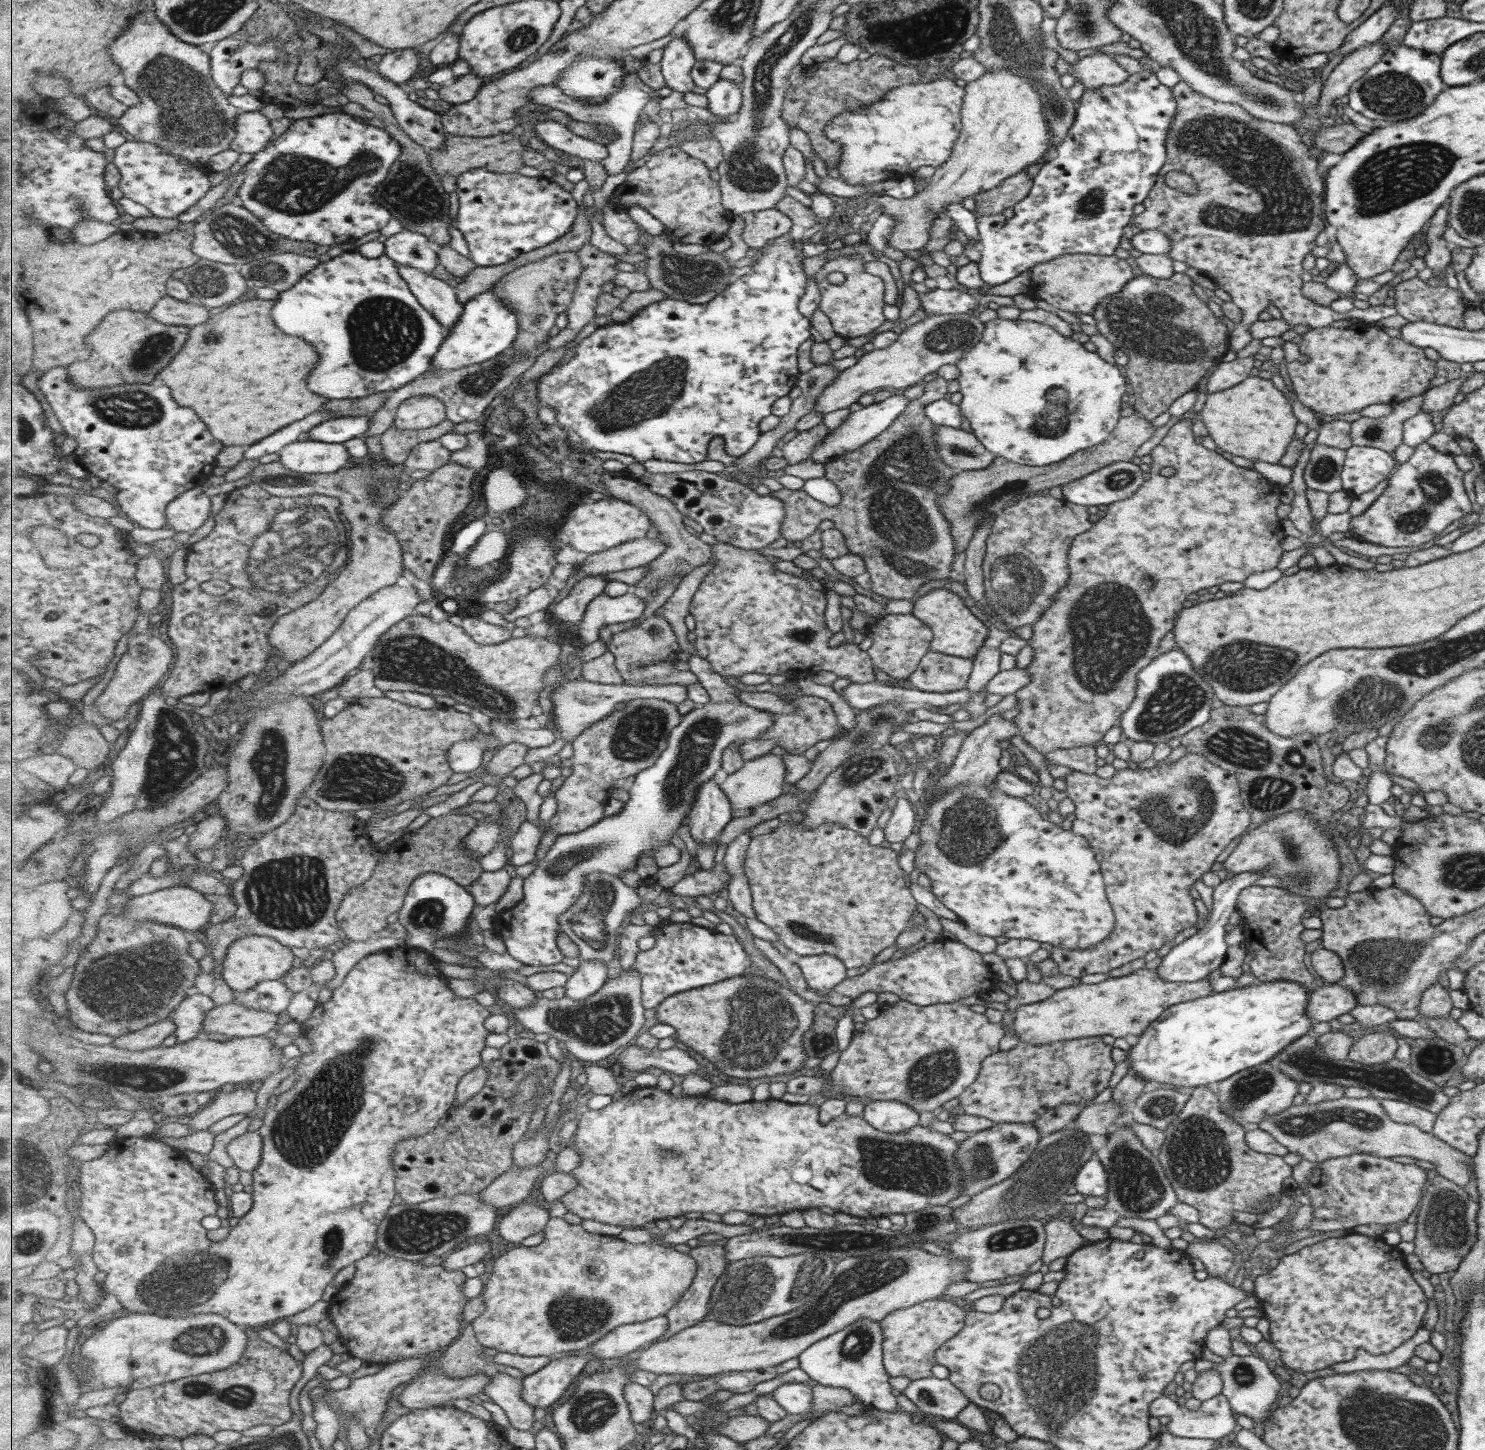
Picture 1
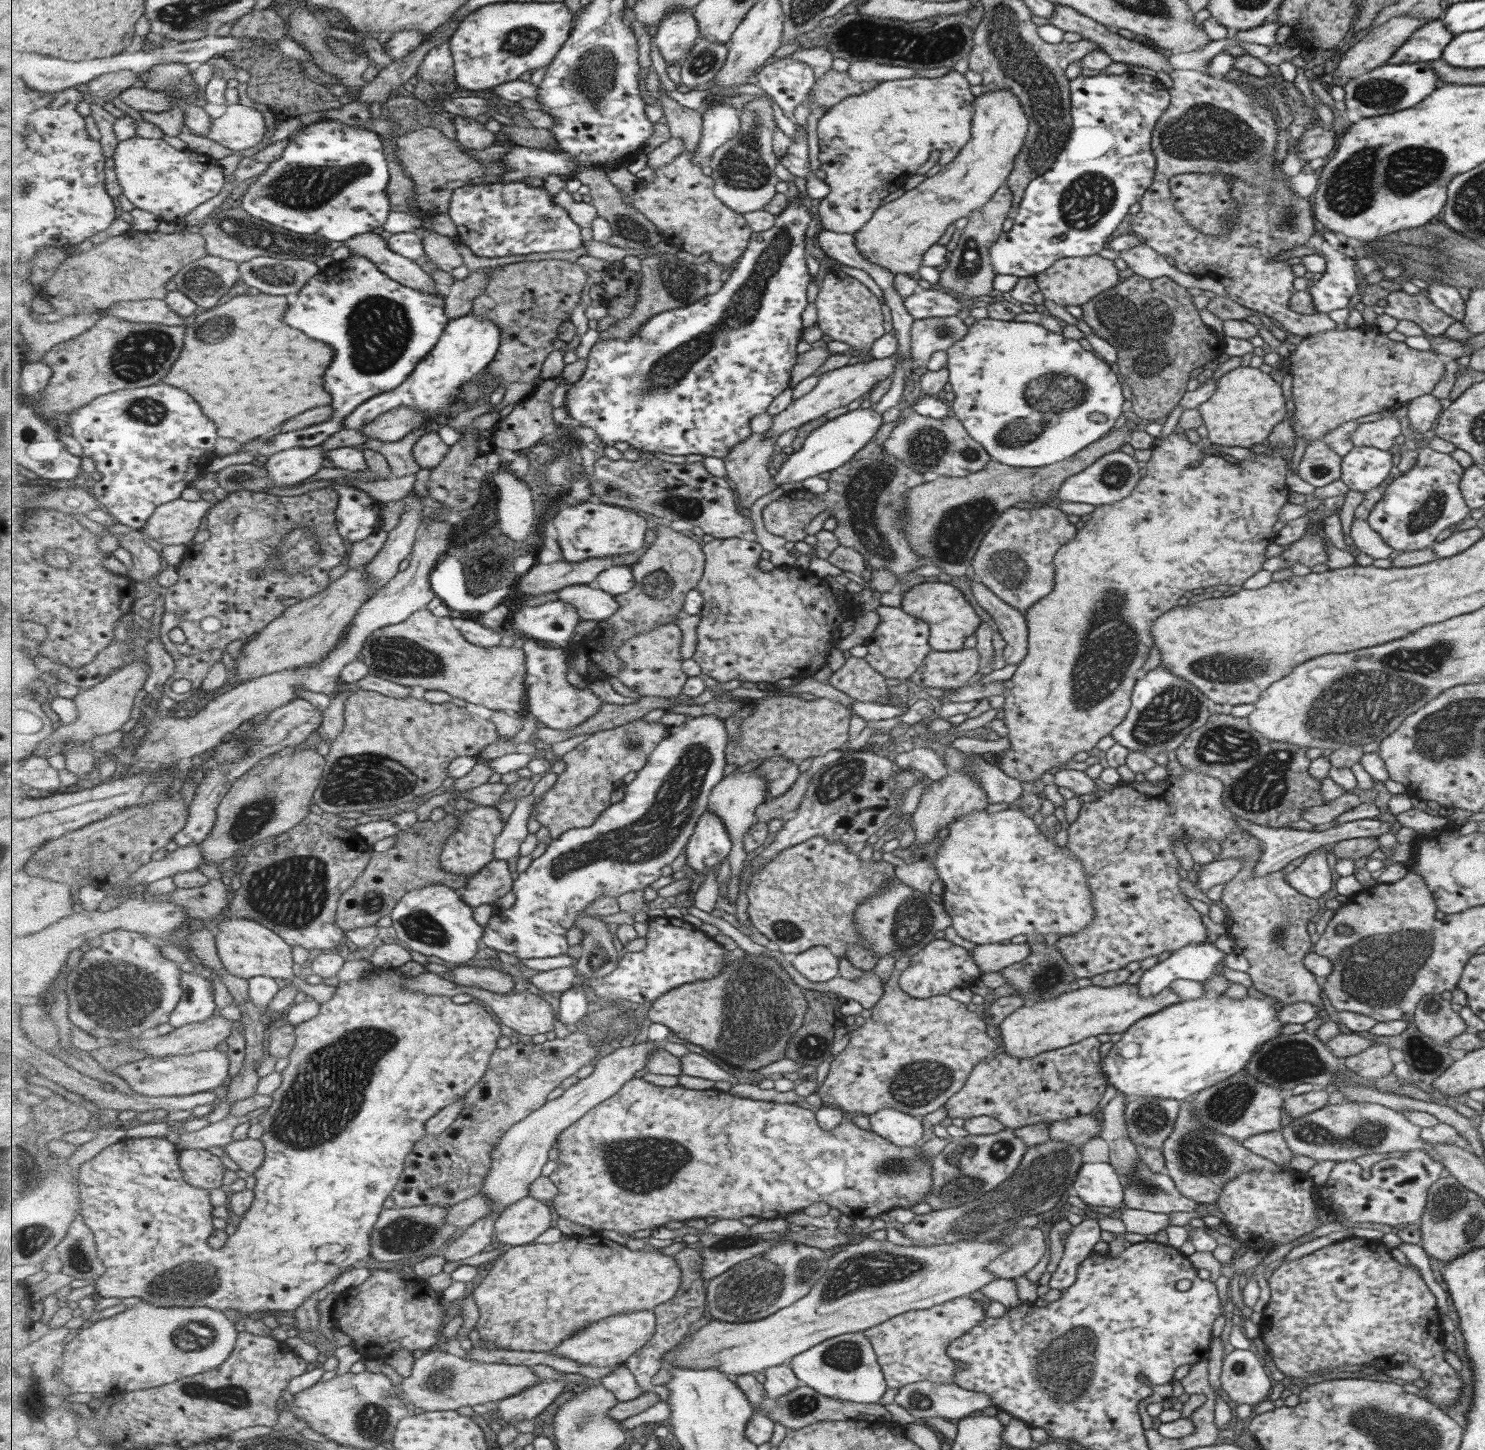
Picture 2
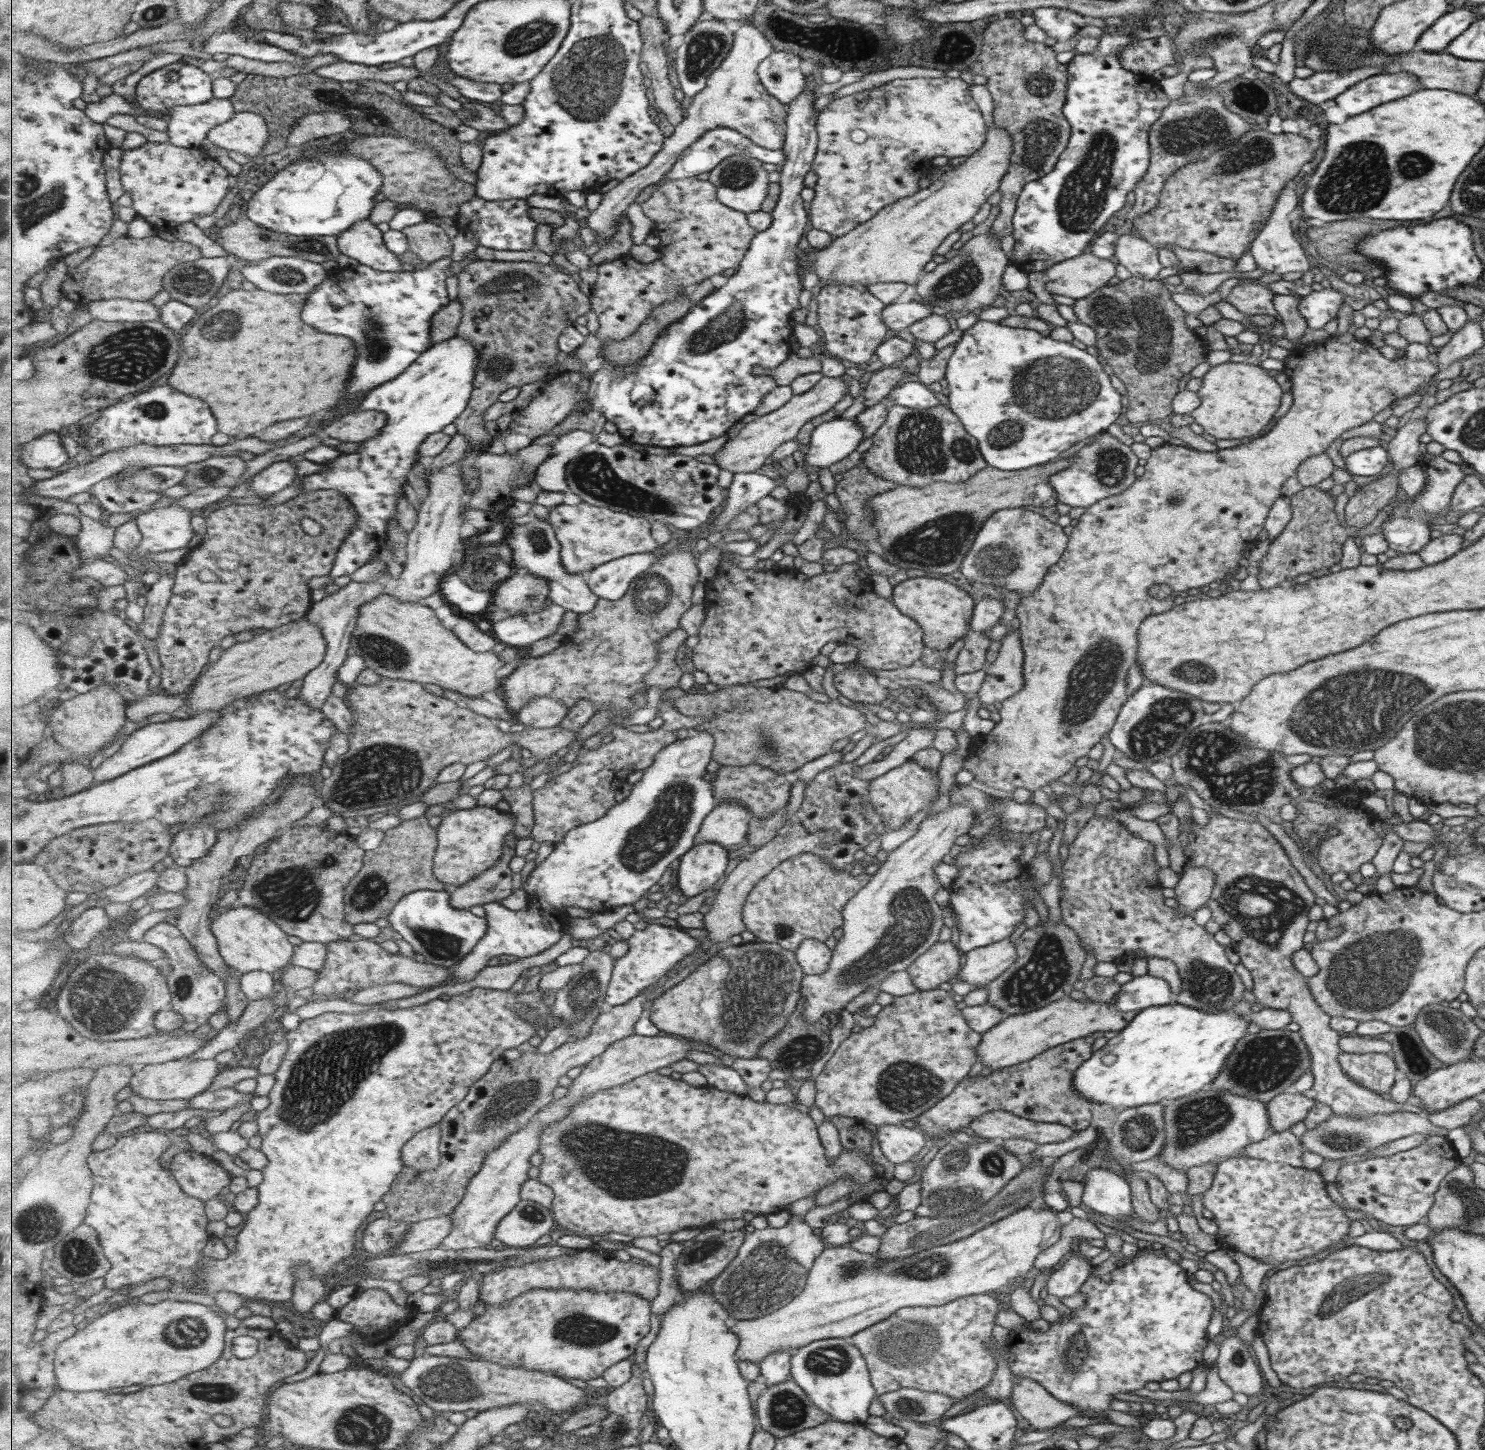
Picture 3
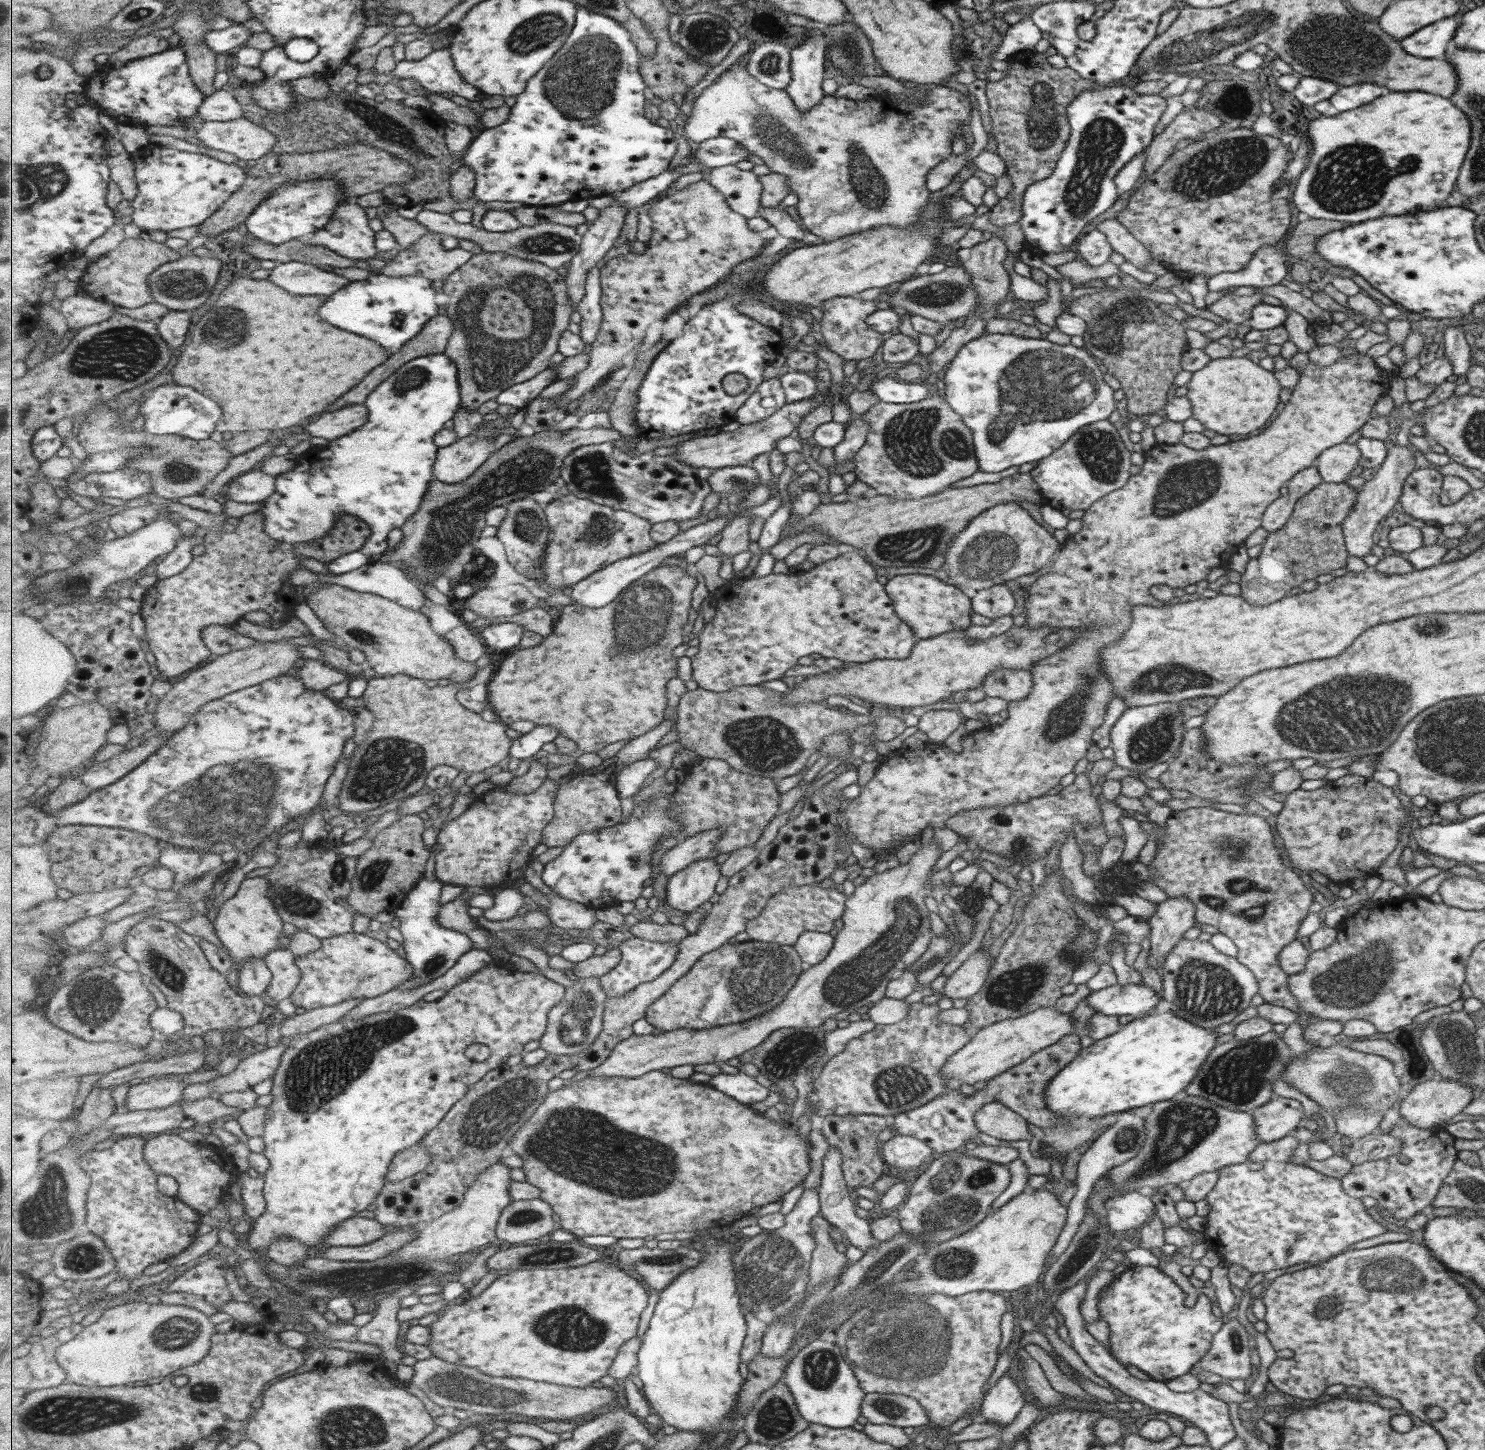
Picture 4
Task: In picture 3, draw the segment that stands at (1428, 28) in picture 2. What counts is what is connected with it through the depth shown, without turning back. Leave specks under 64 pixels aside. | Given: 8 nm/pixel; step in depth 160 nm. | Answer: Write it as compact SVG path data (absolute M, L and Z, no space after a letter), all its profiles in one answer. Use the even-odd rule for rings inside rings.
M1379 64L1379 67L1365 67L1351 71L1317 72L1307 78L1294 77L1287 86L1292 94L1311 104L1318 105L1325 100L1334 99L1357 82L1379 74L1381 68L1383 68L1383 64Z

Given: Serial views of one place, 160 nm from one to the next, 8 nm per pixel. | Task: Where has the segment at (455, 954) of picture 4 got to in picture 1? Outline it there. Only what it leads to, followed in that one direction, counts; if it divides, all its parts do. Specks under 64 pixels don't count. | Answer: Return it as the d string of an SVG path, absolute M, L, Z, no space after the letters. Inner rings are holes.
M426 872L422 874L420 878L414 880L414 883L410 887L408 894L404 900L404 906L398 912L399 922L406 930L406 936L408 939L406 942L402 942L411 948L418 948L418 950L424 950L425 952L433 952L435 950L435 942L440 938L453 938L454 936L461 936L463 932L467 932L469 928L469 918L471 918L473 912L476 912L478 906L476 900L471 892L465 889L465 885L459 884L456 880L441 874L440 872Z

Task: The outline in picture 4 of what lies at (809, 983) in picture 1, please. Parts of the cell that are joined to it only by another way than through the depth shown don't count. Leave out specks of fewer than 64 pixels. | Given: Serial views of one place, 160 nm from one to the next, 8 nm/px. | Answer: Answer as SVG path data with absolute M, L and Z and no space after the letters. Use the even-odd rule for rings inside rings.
M805 931L797 938L795 948L803 967L822 963L832 948L833 937L829 933Z

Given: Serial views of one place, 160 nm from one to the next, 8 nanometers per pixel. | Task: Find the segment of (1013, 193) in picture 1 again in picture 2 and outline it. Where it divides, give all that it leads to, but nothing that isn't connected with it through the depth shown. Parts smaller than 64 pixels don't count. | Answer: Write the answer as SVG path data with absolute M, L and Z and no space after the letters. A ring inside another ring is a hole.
M1004 184L1000 186L989 200L971 212L968 221L958 239L958 243L951 250L951 255L946 260L945 269L938 272L938 284L936 288L945 288L953 294L961 296L978 297L988 295L991 292L991 284L994 273L993 265L989 258L989 247L998 237L1001 231L1001 223L1007 218L1007 210L1011 206L1011 191Z

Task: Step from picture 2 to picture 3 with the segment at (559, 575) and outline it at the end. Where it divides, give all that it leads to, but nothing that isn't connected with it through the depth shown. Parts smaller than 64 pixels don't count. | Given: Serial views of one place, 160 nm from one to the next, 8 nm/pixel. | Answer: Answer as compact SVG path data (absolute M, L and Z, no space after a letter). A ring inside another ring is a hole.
M518 571L493 590L493 608L509 610L512 614L538 607L543 609L549 598L549 583L542 576Z

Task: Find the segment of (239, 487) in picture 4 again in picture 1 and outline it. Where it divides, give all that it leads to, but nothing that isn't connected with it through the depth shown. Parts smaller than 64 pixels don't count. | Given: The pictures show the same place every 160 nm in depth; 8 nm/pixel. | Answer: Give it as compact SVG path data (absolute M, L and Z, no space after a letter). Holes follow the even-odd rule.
M301 440L284 446L279 461L285 468L305 474L331 474L351 466L344 443Z

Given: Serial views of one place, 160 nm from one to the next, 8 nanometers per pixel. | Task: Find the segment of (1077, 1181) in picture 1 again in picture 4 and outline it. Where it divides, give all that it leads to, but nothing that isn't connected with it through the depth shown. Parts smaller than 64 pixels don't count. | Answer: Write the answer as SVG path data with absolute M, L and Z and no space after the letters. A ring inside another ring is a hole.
M1135 1190L1112 1194L1104 1200L1104 1207L1108 1228L1117 1237L1130 1229L1141 1228L1156 1213L1150 1197L1141 1196Z

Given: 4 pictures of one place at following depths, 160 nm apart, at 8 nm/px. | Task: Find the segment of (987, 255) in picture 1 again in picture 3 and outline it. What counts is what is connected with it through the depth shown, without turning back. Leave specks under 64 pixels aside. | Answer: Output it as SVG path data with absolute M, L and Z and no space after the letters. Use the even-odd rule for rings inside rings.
M1131 18L1121 20L1117 28L1106 25L1105 34L1099 38L1099 46L1093 54L1074 54L1065 65L1068 81L1062 115L1069 123L1070 135L1054 167L1045 176L1024 184L1017 195L1012 216L1014 247L1011 264L1019 270L1041 272L1062 260L1080 255L1090 240L1100 234L1099 230L1111 214L1123 208L1125 194L1133 190L1145 174L1149 161L1148 132L1169 100L1155 80L1124 70L1115 55L1125 45L1135 42L1129 35L1147 23L1147 20Z

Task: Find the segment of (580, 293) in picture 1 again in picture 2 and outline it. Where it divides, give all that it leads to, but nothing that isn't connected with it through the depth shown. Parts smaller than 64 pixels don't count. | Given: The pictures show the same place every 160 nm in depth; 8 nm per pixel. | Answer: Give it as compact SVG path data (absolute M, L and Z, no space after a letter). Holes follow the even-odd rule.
M614 261L604 270L604 304L593 302L587 308L587 318L603 320L607 314L616 322L629 318L640 302L640 289L644 276L642 271L629 270L622 261ZM565 346L563 351L553 351L549 355L548 360L544 363L544 370L541 381L534 392L522 402L519 402L512 412L500 420L494 429L491 431L491 438L495 444L496 449L508 448L509 450L523 450L523 448L531 448L538 443L543 442L546 438L545 428L549 424L553 424L553 404L551 404L551 398L553 398L553 392L559 388L559 382L557 379L553 379L555 376L560 376L565 370L565 362L563 362L563 353L566 351Z

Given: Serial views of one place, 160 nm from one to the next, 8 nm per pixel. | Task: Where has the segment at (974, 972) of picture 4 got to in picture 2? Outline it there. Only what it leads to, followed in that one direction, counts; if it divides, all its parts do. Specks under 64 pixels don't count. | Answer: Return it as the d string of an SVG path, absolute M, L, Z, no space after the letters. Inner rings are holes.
M1001 942L975 945L970 955L981 975L985 970L1000 971L1004 967L1023 960L1028 955L1028 943Z

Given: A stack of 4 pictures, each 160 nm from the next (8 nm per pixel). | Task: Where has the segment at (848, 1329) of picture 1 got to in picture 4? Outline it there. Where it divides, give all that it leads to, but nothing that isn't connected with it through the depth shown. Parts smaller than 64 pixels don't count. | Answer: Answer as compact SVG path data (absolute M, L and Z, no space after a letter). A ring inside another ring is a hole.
M820 1339L809 1341L805 1346L800 1347L795 1356L792 1356L784 1368L784 1385L793 1397L799 1416L807 1420L808 1424L820 1424L829 1428L847 1428L855 1424L860 1415L860 1402L865 1392L857 1384L851 1365L844 1360L844 1355L837 1348L836 1343L826 1342Z

